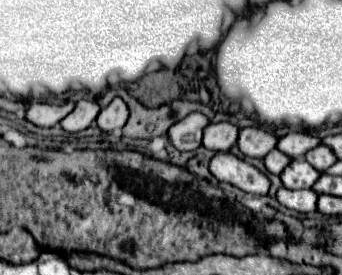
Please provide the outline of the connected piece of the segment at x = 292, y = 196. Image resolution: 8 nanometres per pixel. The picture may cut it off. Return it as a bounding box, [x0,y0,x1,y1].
[276,188,318,212]

